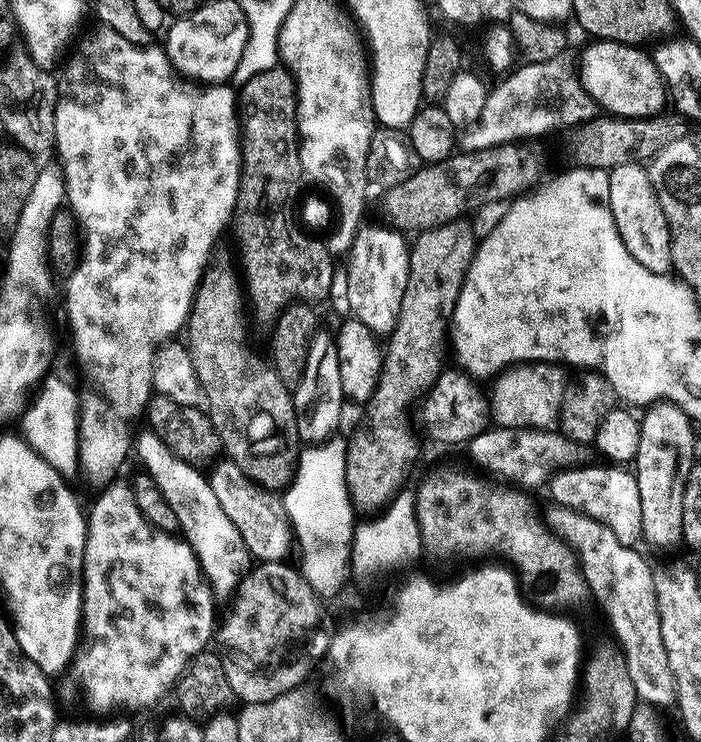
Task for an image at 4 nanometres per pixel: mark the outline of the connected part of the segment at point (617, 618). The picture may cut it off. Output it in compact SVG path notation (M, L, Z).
M560 512L558 514L560 515L555 518L553 524L550 524L551 531L556 534L561 533L563 537L566 537L567 543L573 549L579 550L582 554L584 551L585 556L581 555L579 562L581 567L584 567L584 583L587 591L589 593L592 591L596 595L598 603L611 602L612 604L612 611L609 612L608 616L613 620L613 630L620 635L618 644L630 665L630 675L636 687L637 697L643 703L645 700L648 704L675 705L677 703L676 678L668 664L666 646L663 645L663 638L660 633L658 602L656 601L654 578L652 577L653 565L648 564L647 558L642 553L636 552L640 550L637 550L633 545L618 542L618 538L615 536L614 530L610 530L610 526L602 526L602 522L598 522L581 512Z

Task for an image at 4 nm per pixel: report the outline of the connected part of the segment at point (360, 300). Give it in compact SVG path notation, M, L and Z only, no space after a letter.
M372 224L369 228L368 225L361 227L360 231L356 233L356 237L352 239L350 245L352 257L346 263L349 276L347 307L352 307L351 315L362 321L372 334L378 334L378 332L388 334L395 329L398 310L402 306L402 290L406 290L410 244L407 239L404 241L405 233L403 231L393 228L383 228L380 224Z

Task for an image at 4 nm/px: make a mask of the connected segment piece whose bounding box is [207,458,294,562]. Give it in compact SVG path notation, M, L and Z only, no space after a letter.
M220 458L211 465L211 468L212 472L207 473L207 478L214 490L214 498L218 498L218 506L222 506L226 518L230 518L238 534L242 534L242 542L249 557L256 562L283 561L284 551L287 550L288 543L290 546L294 539L281 497L248 479L248 475L237 466L235 460Z

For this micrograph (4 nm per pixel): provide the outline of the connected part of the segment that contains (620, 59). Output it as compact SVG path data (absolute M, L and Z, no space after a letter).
M593 39L591 43L580 56L578 83L605 113L613 117L648 117L665 111L666 86L646 52L616 40Z

